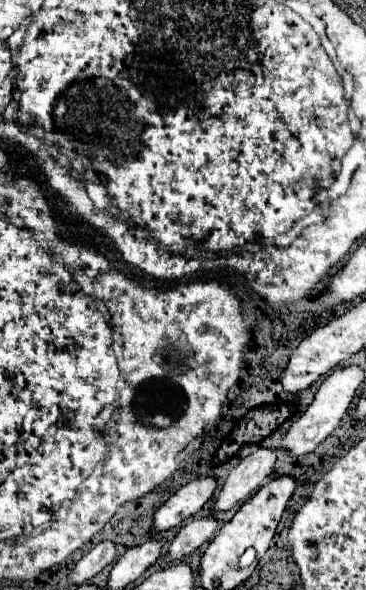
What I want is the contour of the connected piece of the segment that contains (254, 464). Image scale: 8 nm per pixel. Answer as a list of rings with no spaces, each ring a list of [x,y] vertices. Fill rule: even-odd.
[[[258,446],[250,456],[242,458],[240,464],[228,474],[212,506],[212,514],[230,510],[232,506],[246,502],[262,484],[266,484],[274,474],[278,452],[278,448]]]

